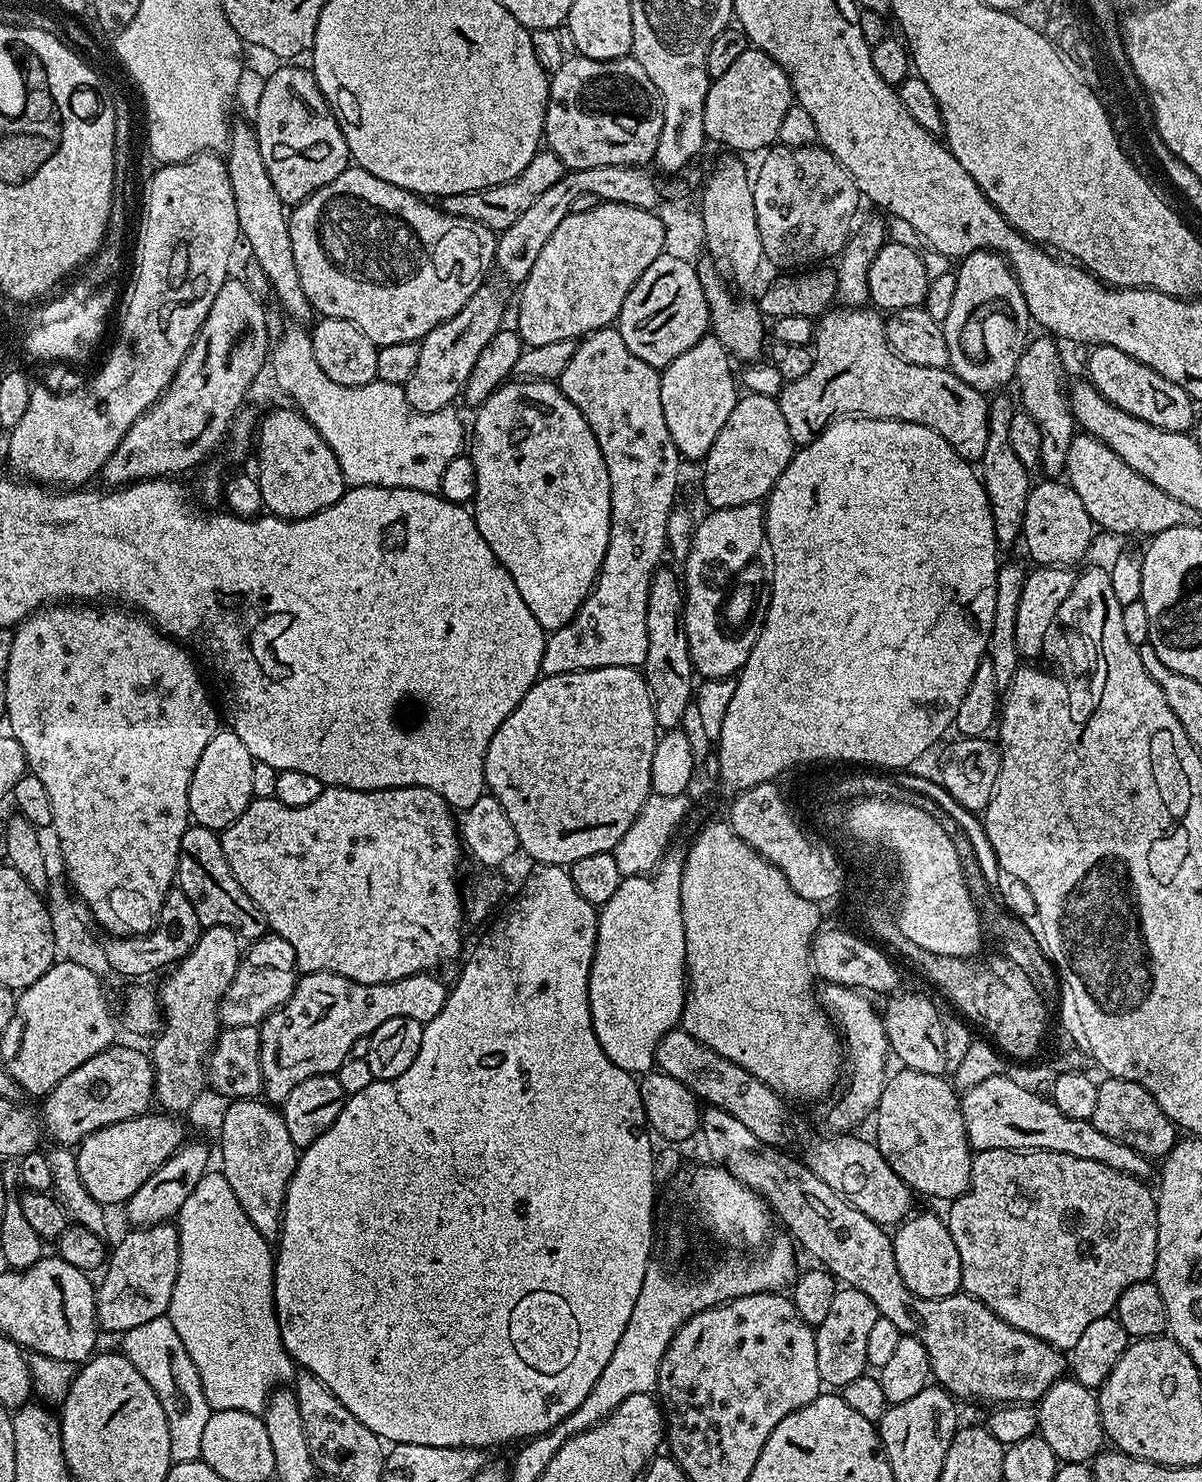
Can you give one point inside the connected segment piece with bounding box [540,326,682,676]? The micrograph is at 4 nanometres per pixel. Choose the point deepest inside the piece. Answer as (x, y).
(619, 395)

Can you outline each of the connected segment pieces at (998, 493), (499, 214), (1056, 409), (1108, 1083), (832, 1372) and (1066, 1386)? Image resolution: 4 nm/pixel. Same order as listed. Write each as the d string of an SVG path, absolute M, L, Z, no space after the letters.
M996 394L988 402L988 437L986 450L978 462L978 475L984 482L988 495L988 504L992 508L994 518L994 534L996 543L1001 549L1008 548L1021 539L1024 531L1024 515L1026 514L1026 498L1030 491L1028 476L1030 470L1022 466L1018 454L1014 454L1010 446L1010 418L1014 411L1012 400L1008 396Z
M541 150L534 154L534 158L530 158L530 166L526 166L526 170L522 170L522 174L510 178L510 182L502 182L498 186L486 186L482 190L450 194L443 197L442 207L446 214L470 218L472 222L482 222L482 226L499 234L510 226L514 226L514 222L518 222L518 218L522 218L522 213L544 191L550 186L554 186L554 182L558 182L558 178L562 178L565 171L562 158L558 158L558 154L554 154L551 150Z
M1052 338L1044 339L1048 340L1033 339L1025 347L1016 367L1014 384L1015 387L1020 387L1023 411L1027 412L1030 418L1034 418L1034 422L1038 422L1038 430L1042 430L1042 458L1039 471L1044 472L1045 477L1060 478L1065 475L1067 451L1070 450L1072 437L1078 432L1078 425L1072 419L1072 411L1068 405L1064 364L1060 361L1059 350L1056 349L1057 341Z
M1108 1076L1097 1083L1098 1099L1094 1105L1091 1122L1106 1138L1114 1138L1114 1142L1122 1142L1122 1146L1130 1146L1130 1150L1138 1150L1138 1154L1149 1158L1163 1158L1176 1145L1178 1129L1154 1102L1154 1098L1138 1082L1130 1082L1126 1078Z
M844 1286L834 1294L834 1303L826 1313L826 1319L814 1328L821 1385L828 1387L829 1384L832 1387L829 1389L839 1390L846 1386L846 1382L869 1371L866 1345L870 1329L874 1327L874 1322L878 1322L879 1317L880 1311L876 1309L874 1302L870 1302L870 1298L866 1298L866 1294L862 1294L862 1290Z
M1061 1378L1046 1390L1044 1397L1035 1405L1036 1427L1038 1435L1054 1450L1057 1461L1065 1464L1088 1464L1095 1461L1106 1444L1102 1418L1100 1417L1100 1401L1097 1393L1091 1388L1082 1386L1077 1380L1071 1378Z

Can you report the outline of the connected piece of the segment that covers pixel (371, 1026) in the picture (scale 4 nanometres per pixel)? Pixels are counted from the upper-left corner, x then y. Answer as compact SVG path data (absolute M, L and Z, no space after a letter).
M309 972L301 975L290 998L278 1010L274 1010L258 1025L260 1030L260 1065L264 1079L265 1101L273 1105L283 1105L284 1099L298 1086L298 1082L306 1082L306 1078L315 1076L331 1076L349 1060L350 1046L358 1038L371 1036L382 1022L390 1022L390 1018L414 1018L419 1024L429 1024L442 1010L449 989L444 988L436 974L419 972L406 978L398 978L394 982L381 984L363 984L342 978L333 972Z

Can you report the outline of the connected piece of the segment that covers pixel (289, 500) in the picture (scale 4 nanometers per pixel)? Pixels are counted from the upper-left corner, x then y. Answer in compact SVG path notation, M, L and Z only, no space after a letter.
M295 407L276 408L264 421L259 421L258 431L254 436L256 444L256 469L254 475L258 486L262 490L262 502L265 509L273 516L280 516L284 520L301 520L307 516L318 514L334 502L344 497L346 485L342 466L338 466L338 458L334 458L334 450L326 446L322 434Z

